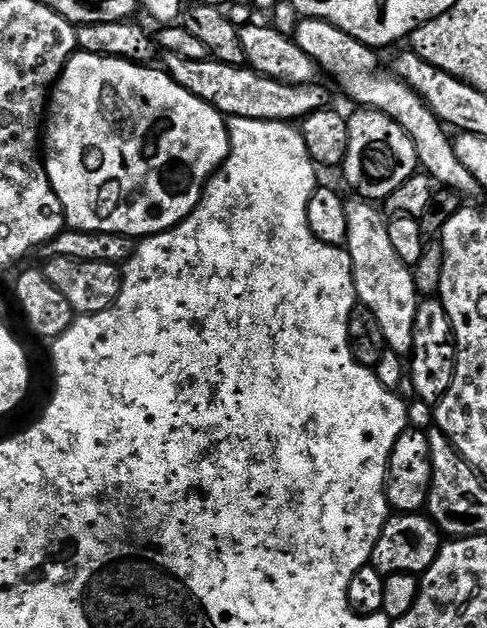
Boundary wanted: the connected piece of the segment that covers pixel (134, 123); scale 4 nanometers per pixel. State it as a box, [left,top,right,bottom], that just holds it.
[44,50,230,238]

